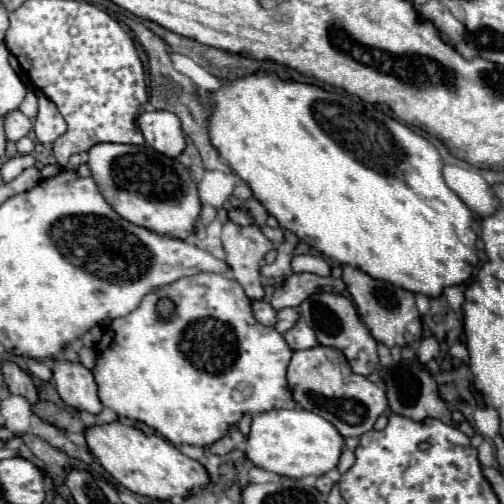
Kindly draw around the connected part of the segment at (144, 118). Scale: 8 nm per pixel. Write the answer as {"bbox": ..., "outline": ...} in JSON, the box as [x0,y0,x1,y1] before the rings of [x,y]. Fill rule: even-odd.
{"bbox":[137,110,187,158],"outline":[[[165,110],[143,112],[137,118],[137,124],[147,144],[169,158],[177,158],[187,146],[181,130],[181,122],[175,114],[169,114]]]}

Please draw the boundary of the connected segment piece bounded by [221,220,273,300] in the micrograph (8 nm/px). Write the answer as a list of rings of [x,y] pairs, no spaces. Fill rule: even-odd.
[[[231,220],[223,224],[221,242],[233,278],[243,286],[249,300],[261,300],[265,292],[259,282],[259,264],[263,256],[273,248],[273,242],[261,232],[259,226],[239,226]]]

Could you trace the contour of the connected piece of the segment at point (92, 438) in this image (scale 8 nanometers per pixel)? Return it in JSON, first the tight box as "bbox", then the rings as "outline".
{"bbox":[85,420,209,500],"outline":[[[119,420],[107,424],[93,424],[85,428],[85,440],[99,464],[125,488],[139,496],[157,500],[169,500],[173,496],[189,496],[197,486],[203,488],[209,482],[205,468],[179,452],[179,448],[157,434],[145,434]]]}

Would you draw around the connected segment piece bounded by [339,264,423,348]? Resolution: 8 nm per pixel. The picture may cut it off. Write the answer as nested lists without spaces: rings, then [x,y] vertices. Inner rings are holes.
[[[339,266],[343,270],[343,282],[347,284],[347,290],[357,306],[359,316],[363,318],[365,326],[369,328],[371,336],[377,342],[383,342],[385,346],[409,346],[413,342],[417,342],[423,334],[423,326],[421,326],[421,316],[419,310],[415,306],[415,296],[409,290],[397,288],[389,282],[383,280],[375,280],[369,274],[353,268],[353,266]]]

